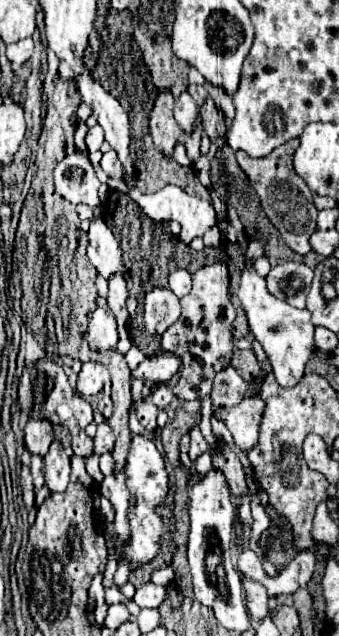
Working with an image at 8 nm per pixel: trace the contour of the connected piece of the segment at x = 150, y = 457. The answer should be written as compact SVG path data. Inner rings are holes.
M134 434L128 460L126 460L126 488L130 492L130 508L128 508L128 524L130 524L130 538L124 544L116 534L112 534L112 556L116 562L126 560L132 570L140 568L142 564L154 560L154 556L160 552L160 542L164 536L164 522L158 516L156 508L166 500L168 496L168 470L166 470L166 460L158 452L152 440Z

